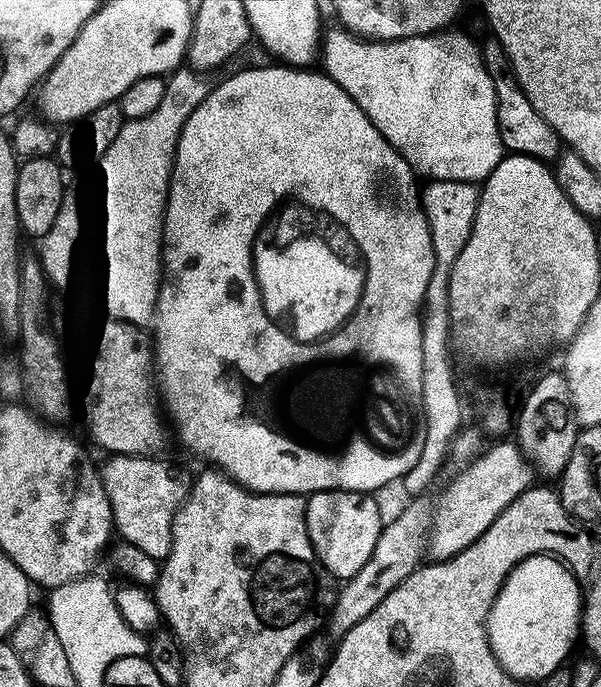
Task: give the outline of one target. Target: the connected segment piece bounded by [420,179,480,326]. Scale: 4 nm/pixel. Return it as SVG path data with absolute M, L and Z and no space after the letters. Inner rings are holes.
M429 179L420 193L420 206L426 214L428 238L434 246L434 270L430 274L430 286L426 286L422 320L425 325L451 325L450 274L462 246L470 242L470 230L474 230L474 218L478 214L480 188L470 181L440 181Z

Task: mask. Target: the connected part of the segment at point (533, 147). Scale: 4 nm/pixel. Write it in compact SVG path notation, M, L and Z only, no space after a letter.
M488 38L488 41L482 44L482 51L485 68L494 82L497 122L505 149L517 156L533 156L535 160L545 162L555 161L562 151L560 135L548 125L542 114L538 114L538 110L534 110L534 106L530 106L530 98L526 98L522 86L512 74L512 65L508 62L504 47L496 39Z

